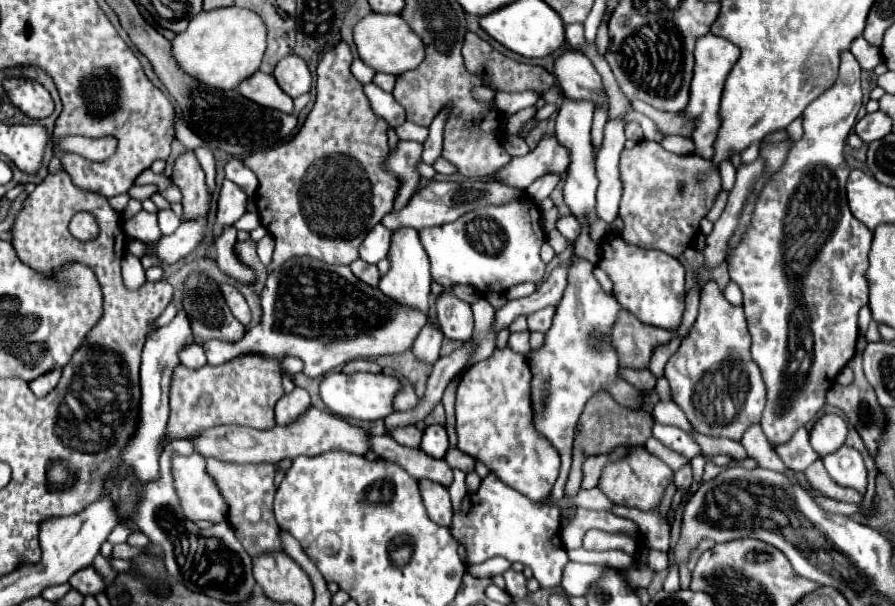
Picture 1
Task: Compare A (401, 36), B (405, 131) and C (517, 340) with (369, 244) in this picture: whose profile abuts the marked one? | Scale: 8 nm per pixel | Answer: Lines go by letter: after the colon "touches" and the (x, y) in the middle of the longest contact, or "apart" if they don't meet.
A: apart
B: apart
C: apart

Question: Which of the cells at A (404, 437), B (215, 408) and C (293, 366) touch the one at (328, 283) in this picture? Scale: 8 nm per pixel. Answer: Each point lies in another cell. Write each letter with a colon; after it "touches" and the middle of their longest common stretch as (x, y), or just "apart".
A: apart
B: touches (242, 354)
C: touches (296, 357)

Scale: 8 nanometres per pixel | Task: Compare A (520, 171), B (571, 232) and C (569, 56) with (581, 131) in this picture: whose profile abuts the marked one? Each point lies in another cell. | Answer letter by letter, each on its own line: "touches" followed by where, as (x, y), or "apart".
A: touches (569, 152)
B: touches (576, 219)
C: touches (580, 99)

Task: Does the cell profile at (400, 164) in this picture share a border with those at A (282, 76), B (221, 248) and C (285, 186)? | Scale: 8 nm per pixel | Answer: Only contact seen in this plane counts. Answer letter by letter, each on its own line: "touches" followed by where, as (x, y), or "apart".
A: apart
B: apart
C: touches (392, 177)

